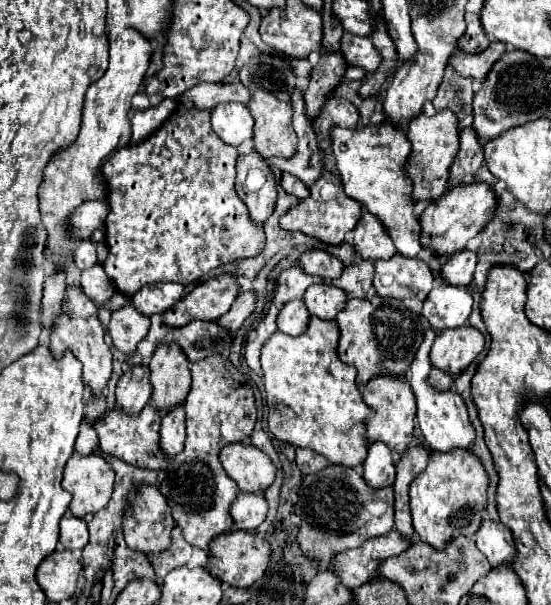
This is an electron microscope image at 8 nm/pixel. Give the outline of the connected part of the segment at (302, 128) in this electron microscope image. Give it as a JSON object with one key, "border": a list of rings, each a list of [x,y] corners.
{"border":[[[294,87],[292,95],[292,109],[294,109],[294,131],[298,135],[298,149],[296,149],[296,159],[290,161],[276,161],[276,159],[266,159],[272,167],[278,167],[282,171],[292,173],[306,185],[312,185],[316,179],[320,179],[322,169],[324,169],[324,151],[318,147],[318,137],[312,127],[312,121],[306,117],[306,105],[304,105],[304,91],[300,87]]]}

